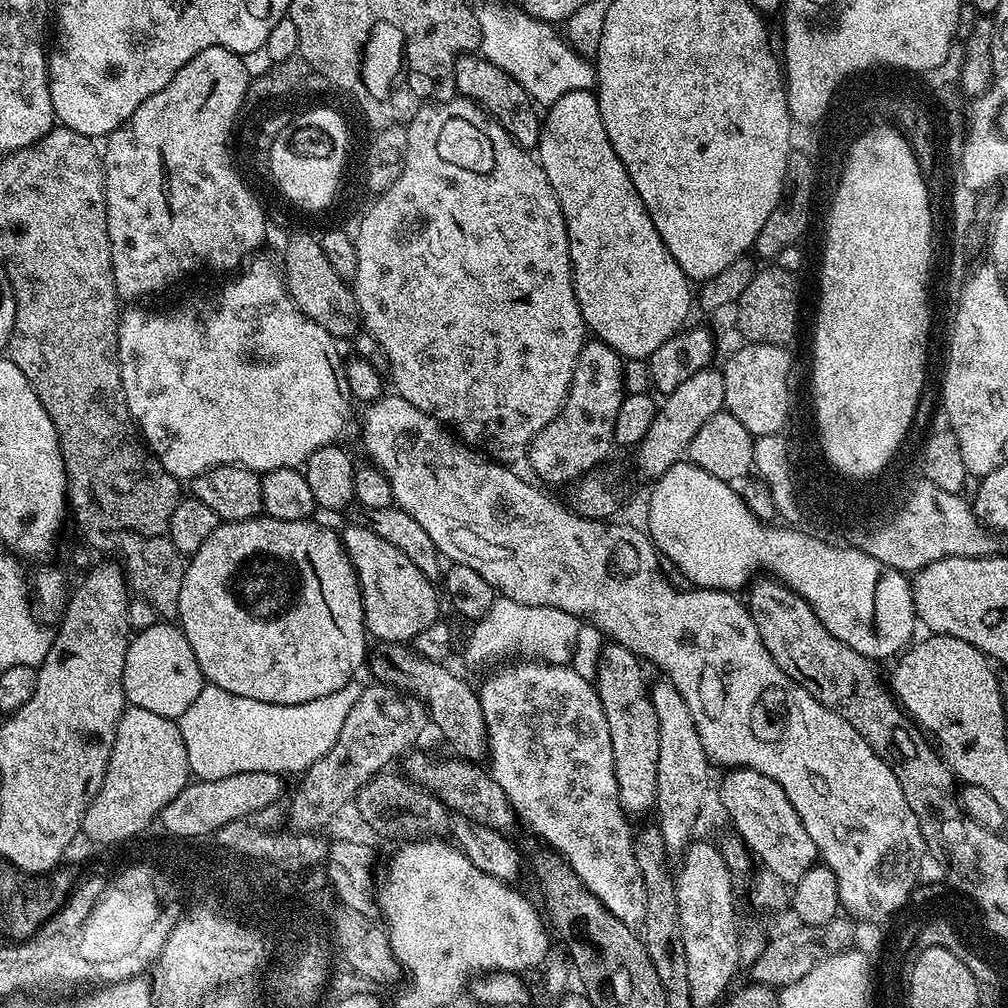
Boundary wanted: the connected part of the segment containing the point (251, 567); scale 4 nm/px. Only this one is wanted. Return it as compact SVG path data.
M267 514L255 516L252 520L221 522L214 534L210 534L210 538L206 538L206 542L202 542L202 546L198 546L196 553L187 561L182 578L182 594L178 594L178 627L189 642L194 657L197 658L201 674L211 687L226 690L231 696L294 706L302 702L314 702L318 698L326 698L326 694L334 694L334 690L342 690L346 685L353 683L355 676L352 675L363 664L365 667L370 640L364 627L364 607L356 571L346 554L343 539L337 533L335 536L330 529L316 523L315 519L298 522L275 520Z

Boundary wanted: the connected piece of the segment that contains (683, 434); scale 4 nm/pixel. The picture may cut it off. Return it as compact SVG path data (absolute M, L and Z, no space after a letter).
M704 368L698 374L689 376L669 396L663 397L662 403L656 409L654 426L646 430L646 438L636 445L634 455L636 464L651 478L659 478L670 466L681 463L687 453L690 442L698 430L714 414L724 408L724 374L723 371Z

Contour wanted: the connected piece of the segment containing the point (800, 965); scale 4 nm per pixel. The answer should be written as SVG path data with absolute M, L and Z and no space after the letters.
M840 914L822 926L798 924L795 927L765 943L763 953L750 965L748 970L755 983L765 984L777 990L792 985L799 979L806 978L806 974L810 974L810 970L814 970L814 966L818 966L818 962L822 962L839 952L848 952L851 949L851 944L856 940L856 928L858 932L857 921L845 918Z

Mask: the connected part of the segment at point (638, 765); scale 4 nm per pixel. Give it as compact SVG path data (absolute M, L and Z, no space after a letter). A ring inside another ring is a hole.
M605 643L596 664L596 693L610 726L614 750L614 778L618 782L620 807L633 817L651 813L656 807L658 790L658 714L652 705L649 681L644 681L642 661L626 646Z

